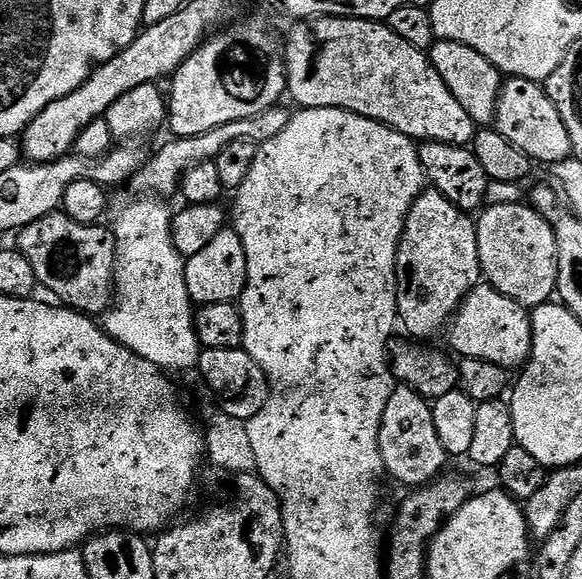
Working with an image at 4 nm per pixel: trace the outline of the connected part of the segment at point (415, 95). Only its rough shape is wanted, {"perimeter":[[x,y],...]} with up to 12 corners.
{"perimeter":[[297,22],[287,92],[460,148],[479,131],[388,23]]}

